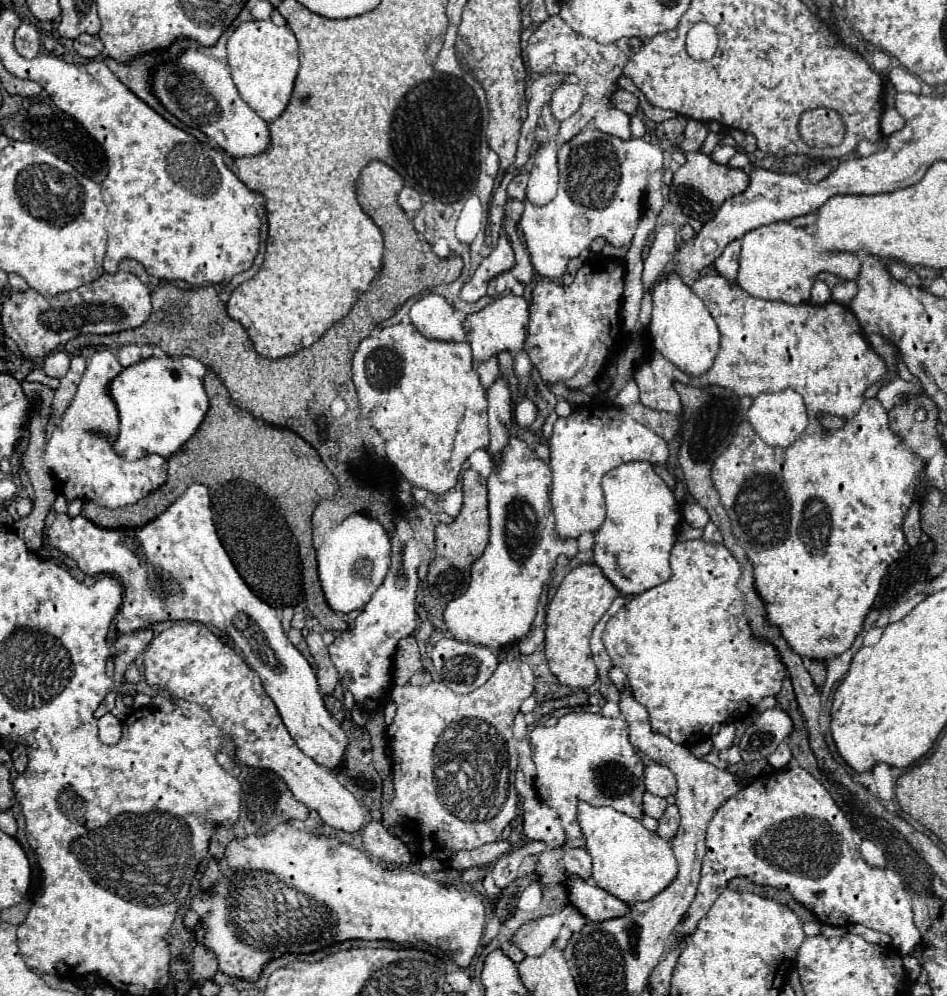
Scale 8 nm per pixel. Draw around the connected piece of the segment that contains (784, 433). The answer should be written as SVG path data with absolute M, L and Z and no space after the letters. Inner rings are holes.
M783 389L779 393L761 393L753 399L753 405L747 409L747 419L759 433L759 437L773 447L787 447L791 445L805 429L811 417L807 415L807 405L803 397L795 389Z

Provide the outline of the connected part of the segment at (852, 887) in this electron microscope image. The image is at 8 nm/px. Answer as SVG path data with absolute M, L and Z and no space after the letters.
M799 765L765 771L745 787L741 787L737 795L727 799L707 825L707 853L703 857L699 893L687 913L687 919L677 927L677 931L691 931L727 887L727 881L731 877L745 875L761 885L773 885L781 889L785 887L799 903L813 911L823 925L847 927L853 923L861 923L869 929L887 933L891 935L895 949L907 955L919 943L919 929L915 923L911 897L897 873L893 873L891 869L873 869L861 859L859 843L861 837L857 835L857 831L835 805L829 791L809 771Z

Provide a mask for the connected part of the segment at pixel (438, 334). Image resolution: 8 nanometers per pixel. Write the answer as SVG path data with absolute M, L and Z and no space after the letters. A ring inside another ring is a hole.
M429 293L419 299L409 311L411 323L421 335L439 341L463 341L463 321L457 317L455 307L439 293Z

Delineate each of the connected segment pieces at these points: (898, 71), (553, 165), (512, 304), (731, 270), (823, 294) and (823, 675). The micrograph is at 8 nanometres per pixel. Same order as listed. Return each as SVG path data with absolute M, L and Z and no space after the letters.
M893 67L889 71L889 79L897 91L909 91L909 93L921 93L919 79L911 75L905 67Z
M539 143L533 155L533 167L529 173L527 199L535 205L549 203L557 193L557 151L549 149L547 143Z
M505 295L495 299L487 309L467 317L469 325L471 325L471 333L469 333L469 341L471 341L471 349L473 349L473 359L481 361L491 357L497 351L520 351L525 347L527 341L527 323L529 323L529 315L531 315L531 307L523 297L515 297L515 295Z
M733 241L727 245L727 249L721 253L721 257L715 261L715 269L719 275L723 275L729 283L737 281L737 271L739 271L739 251L741 245L739 241Z
M817 281L811 289L811 303L823 305L823 303L829 303L829 301L831 301L831 291L827 289L827 285L823 281Z
M805 657L805 667L807 667L809 673L813 675L815 683L823 685L823 683L827 681L827 671L829 671L827 659L811 659L811 657Z

